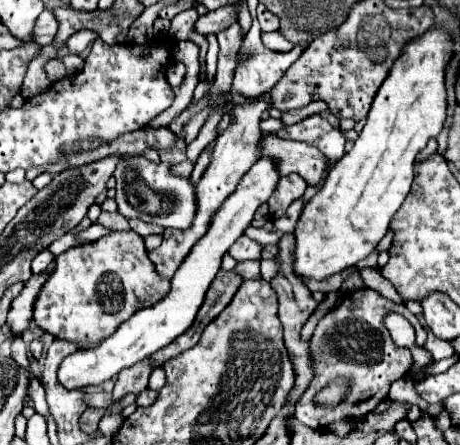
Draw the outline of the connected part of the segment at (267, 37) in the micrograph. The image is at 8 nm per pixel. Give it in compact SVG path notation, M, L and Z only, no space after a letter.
M278 31L276 33L262 33L262 43L272 51L292 51L294 43L286 41Z

